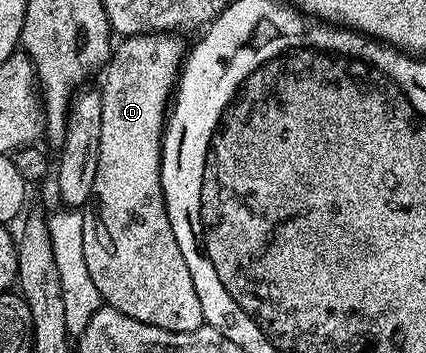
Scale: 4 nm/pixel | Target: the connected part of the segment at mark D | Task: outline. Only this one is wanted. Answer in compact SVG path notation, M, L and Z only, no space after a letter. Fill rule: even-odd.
M150 34L147 36L126 36L121 45L112 49L109 63L103 69L105 81L99 85L103 102L103 126L99 137L99 167L95 170L95 186L93 199L89 201L83 212L83 259L87 261L87 271L99 290L102 301L108 307L127 314L127 318L135 318L144 324L150 324L172 332L190 332L199 330L204 324L203 306L199 306L199 294L195 294L195 282L191 282L191 270L187 270L187 261L183 259L183 250L175 242L175 234L171 230L171 218L167 218L167 206L163 198L161 185L161 133L165 131L167 113L175 95L177 77L181 74L181 66L185 63L187 44L177 34Z

